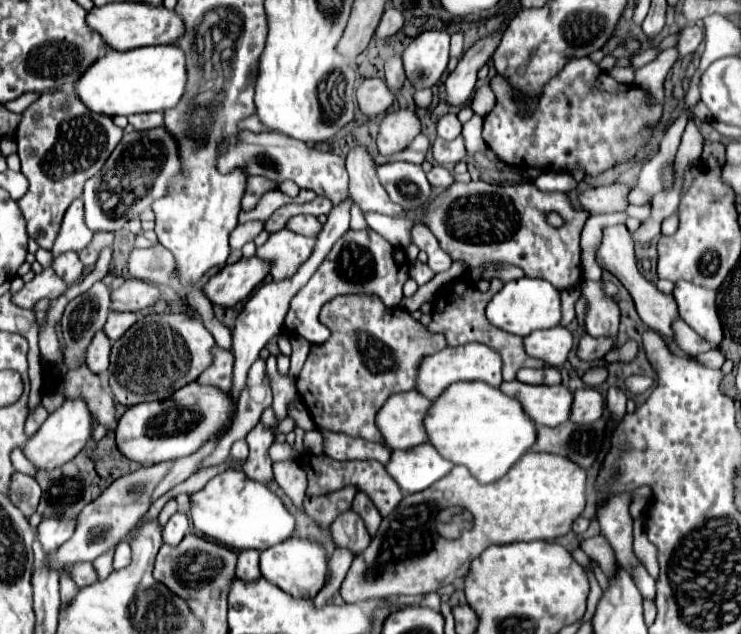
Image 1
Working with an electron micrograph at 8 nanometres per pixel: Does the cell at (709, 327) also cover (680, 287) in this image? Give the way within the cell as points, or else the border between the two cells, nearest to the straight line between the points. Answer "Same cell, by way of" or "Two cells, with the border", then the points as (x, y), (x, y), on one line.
Same cell, by way of (696, 305)

